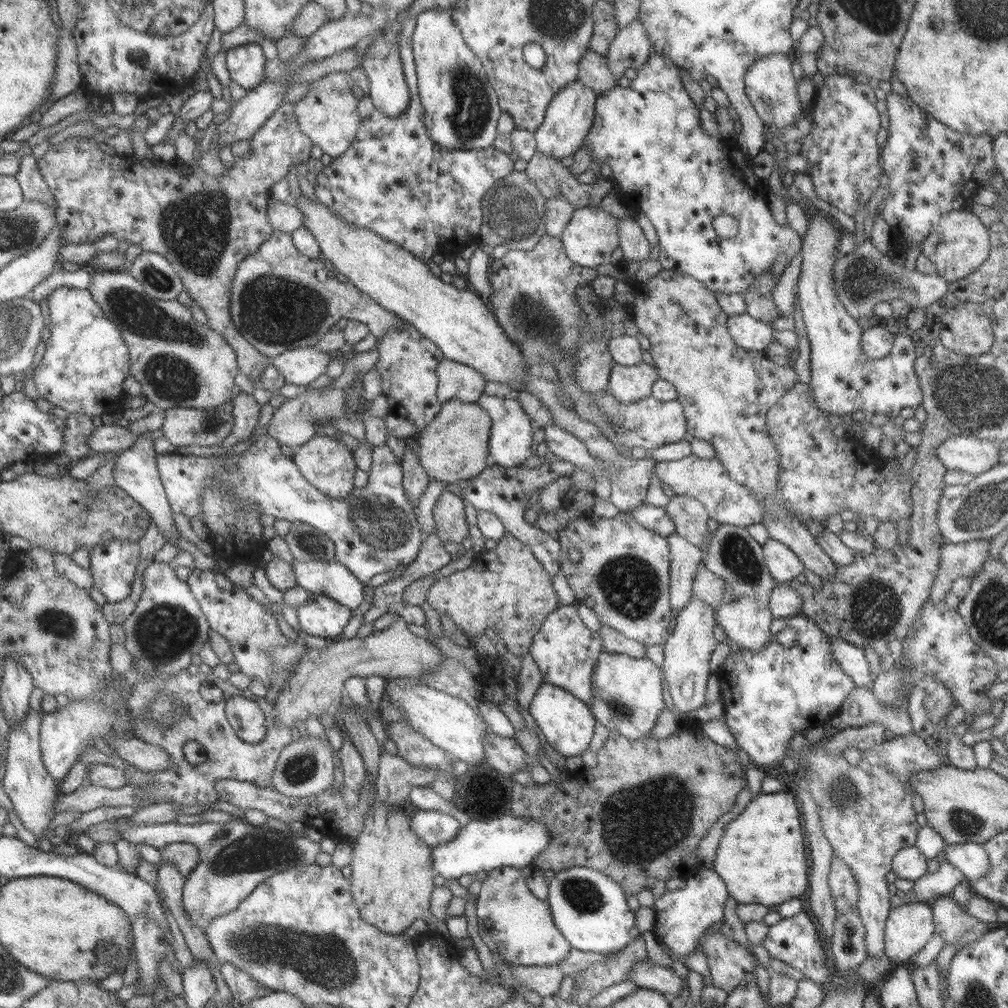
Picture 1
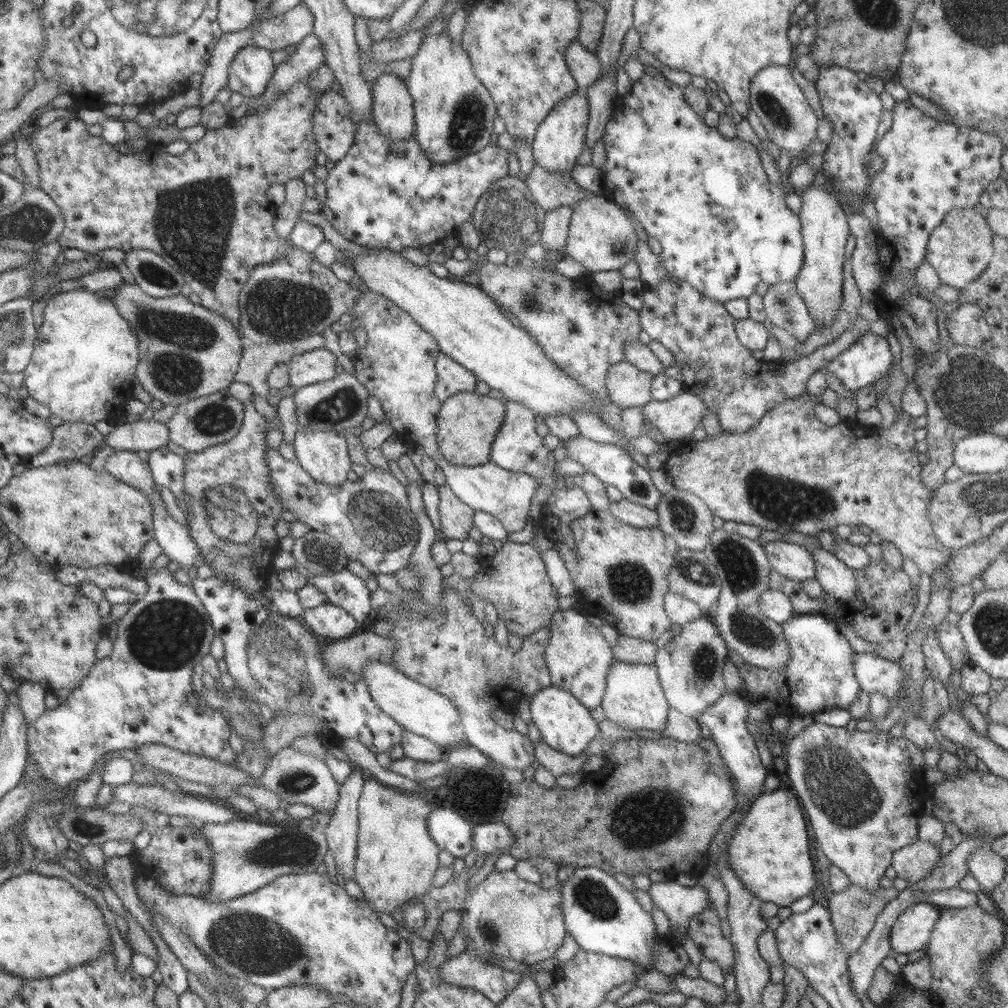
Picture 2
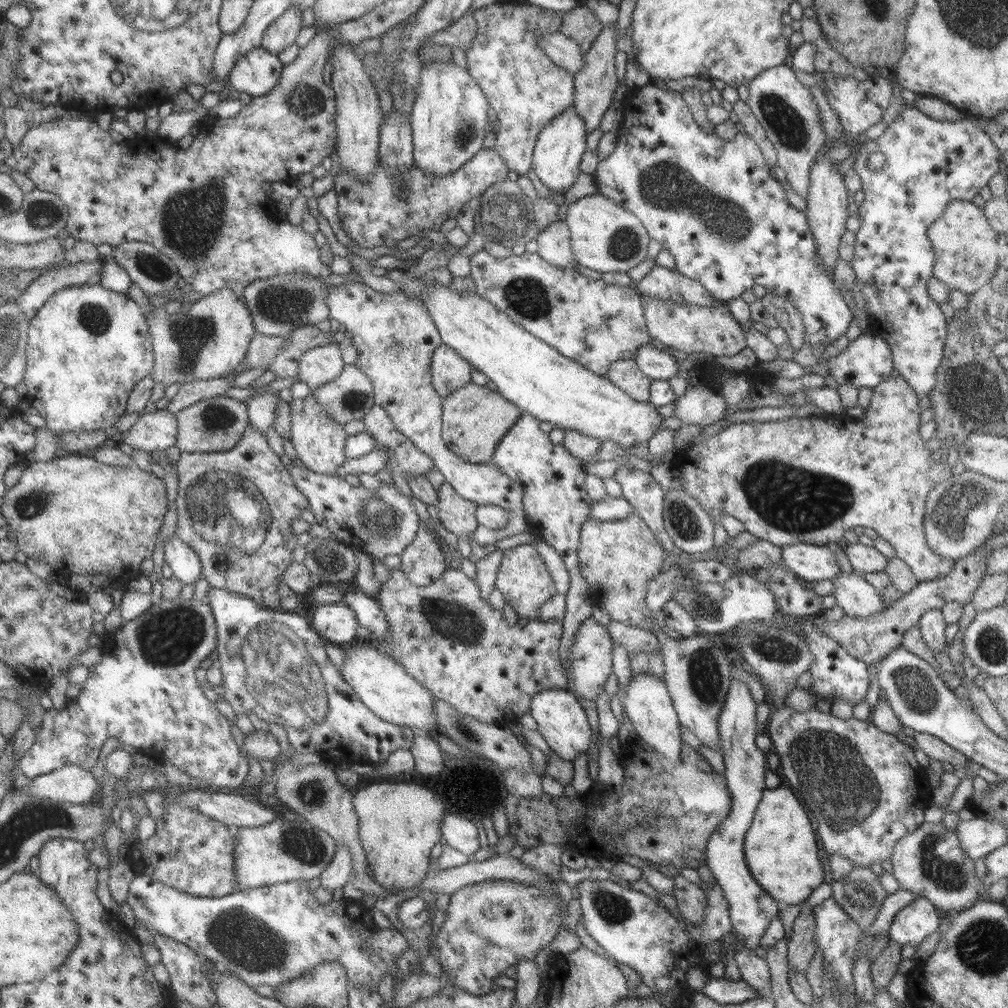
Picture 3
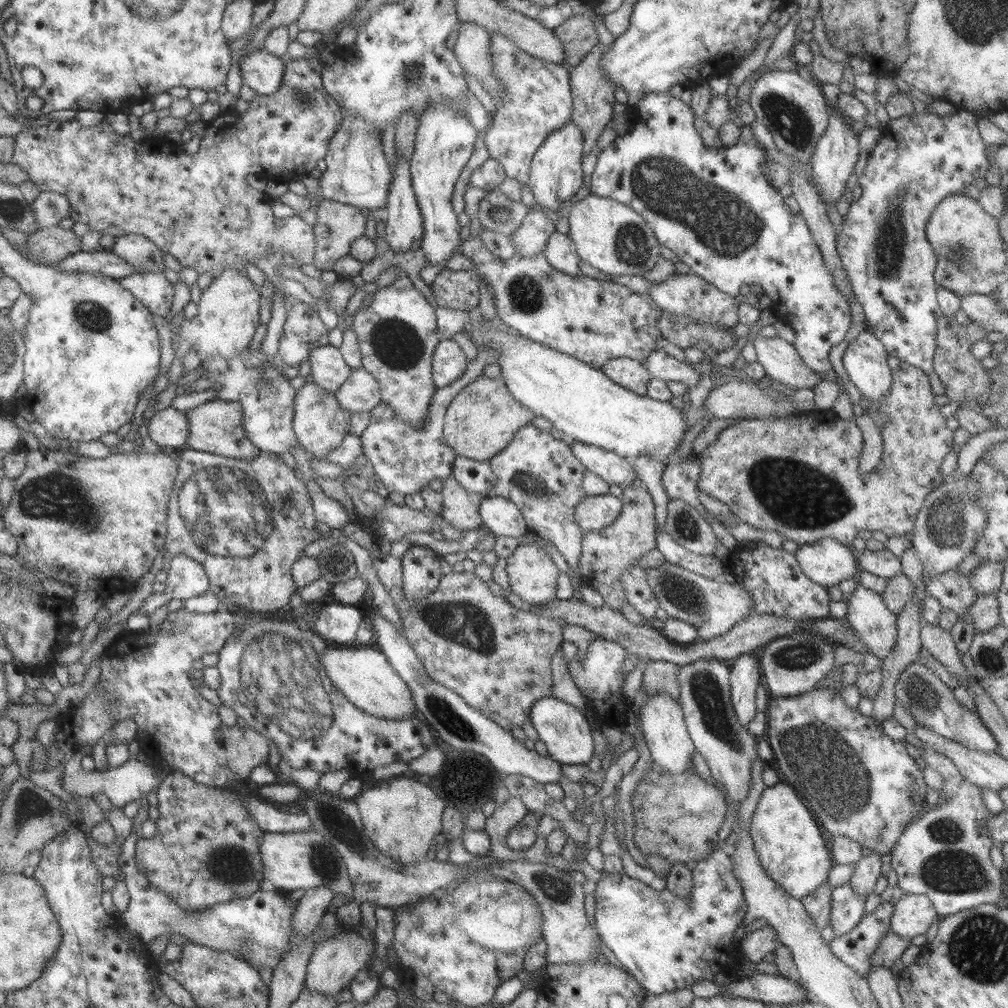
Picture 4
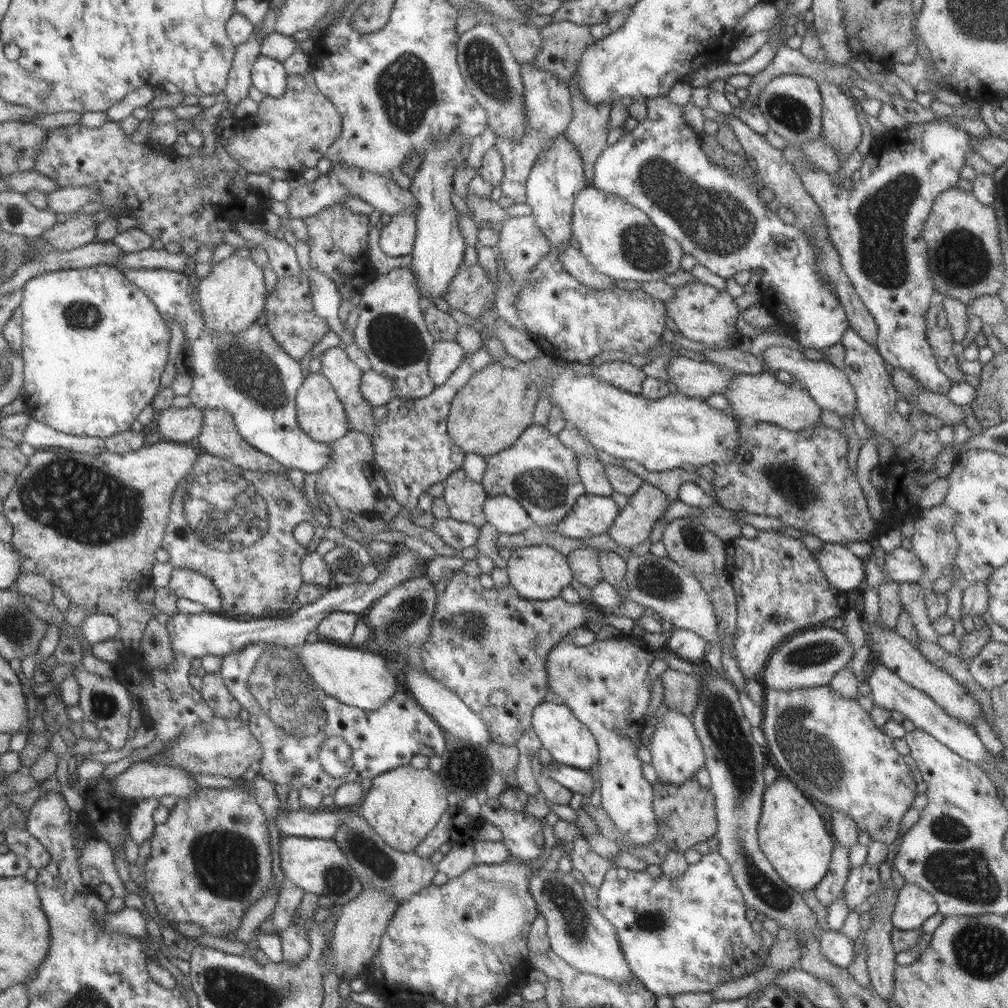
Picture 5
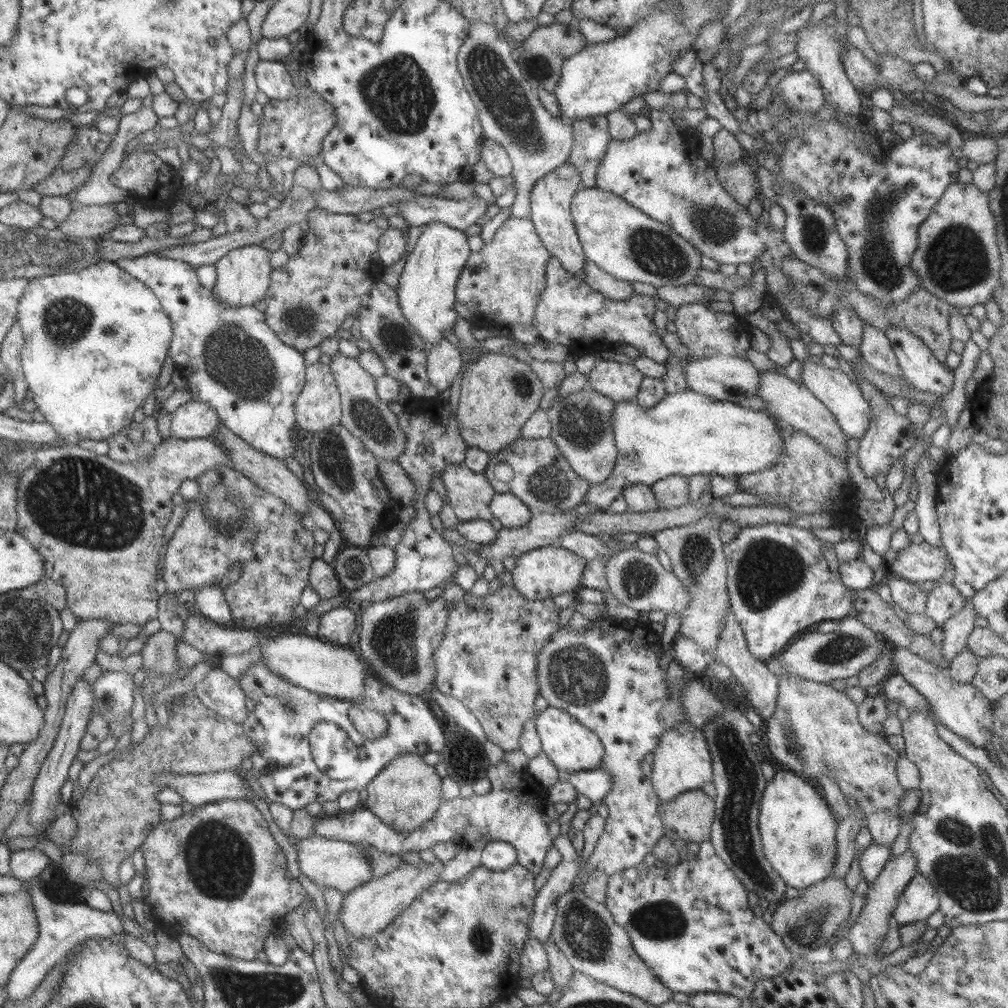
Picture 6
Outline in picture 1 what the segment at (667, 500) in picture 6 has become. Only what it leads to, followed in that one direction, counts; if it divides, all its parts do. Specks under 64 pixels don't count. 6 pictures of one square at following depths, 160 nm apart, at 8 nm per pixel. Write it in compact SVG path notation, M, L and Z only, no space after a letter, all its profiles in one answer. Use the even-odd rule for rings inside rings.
M620 511L614 518L600 518L590 512L573 514L567 525L558 532L560 545L559 570L569 588L574 592L574 600L593 610L601 625L644 644L646 647L663 641L670 629L669 602L669 549L664 536L655 534L635 522L629 514ZM577 548L579 562L569 560L569 550Z

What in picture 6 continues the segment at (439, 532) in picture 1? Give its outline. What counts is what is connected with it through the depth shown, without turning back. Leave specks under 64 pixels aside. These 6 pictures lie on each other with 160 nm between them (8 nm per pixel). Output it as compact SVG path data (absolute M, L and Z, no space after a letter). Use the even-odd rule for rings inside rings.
M450 463L441 473L440 479L447 493L448 504L457 519L491 520L489 504L495 491L483 473L473 473L461 463Z

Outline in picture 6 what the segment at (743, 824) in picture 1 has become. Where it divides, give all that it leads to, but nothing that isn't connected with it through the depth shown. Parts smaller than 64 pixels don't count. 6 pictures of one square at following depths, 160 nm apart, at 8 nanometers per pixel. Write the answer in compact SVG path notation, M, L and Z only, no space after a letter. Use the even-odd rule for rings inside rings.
M789 770L776 771L771 780L766 780L759 805L758 831L764 857L786 886L800 892L830 876L838 823L828 804L800 775Z

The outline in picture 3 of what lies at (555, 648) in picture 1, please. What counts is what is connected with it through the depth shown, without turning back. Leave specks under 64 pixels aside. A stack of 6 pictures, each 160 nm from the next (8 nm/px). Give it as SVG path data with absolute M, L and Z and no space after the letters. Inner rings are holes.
M593 617L586 618L573 633L572 643L567 653L564 673L566 676L567 690L576 697L585 700L595 700L602 691L605 681L611 672L612 640L606 628L597 623Z

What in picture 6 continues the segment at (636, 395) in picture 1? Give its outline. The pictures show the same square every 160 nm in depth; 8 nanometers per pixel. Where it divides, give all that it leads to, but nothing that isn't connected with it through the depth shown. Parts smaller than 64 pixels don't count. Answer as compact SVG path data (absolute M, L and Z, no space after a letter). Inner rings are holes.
M596 360L586 375L587 385L613 401L633 401L644 375L633 365L611 360Z

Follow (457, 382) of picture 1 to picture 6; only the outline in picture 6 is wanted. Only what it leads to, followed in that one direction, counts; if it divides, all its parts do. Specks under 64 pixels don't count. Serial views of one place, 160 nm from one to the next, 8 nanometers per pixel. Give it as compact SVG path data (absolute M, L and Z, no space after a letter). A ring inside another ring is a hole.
M442 338L434 345L427 347L426 353L426 373L429 382L441 396L445 396L463 362L459 349Z

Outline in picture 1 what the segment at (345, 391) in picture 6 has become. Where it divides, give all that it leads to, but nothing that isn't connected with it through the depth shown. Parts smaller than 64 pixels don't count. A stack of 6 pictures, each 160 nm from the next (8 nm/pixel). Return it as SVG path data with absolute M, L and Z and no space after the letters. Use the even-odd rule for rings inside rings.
M307 347L286 350L270 359L270 364L277 368L287 383L306 387L319 374L325 373L330 359L328 353Z

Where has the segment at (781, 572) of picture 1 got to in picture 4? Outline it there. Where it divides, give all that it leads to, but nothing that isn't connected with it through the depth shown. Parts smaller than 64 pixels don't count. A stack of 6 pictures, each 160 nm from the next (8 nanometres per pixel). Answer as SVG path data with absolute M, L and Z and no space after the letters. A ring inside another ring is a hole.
M821 538L811 545L798 545L792 555L801 573L817 585L839 586L843 580L857 577L857 561L852 549L832 538Z

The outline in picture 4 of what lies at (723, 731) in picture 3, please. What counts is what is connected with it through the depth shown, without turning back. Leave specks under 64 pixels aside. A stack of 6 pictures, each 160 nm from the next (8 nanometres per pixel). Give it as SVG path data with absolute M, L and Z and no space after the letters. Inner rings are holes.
M752 652L739 654L730 669L730 701L743 727L755 716L755 688L762 682L758 660Z

